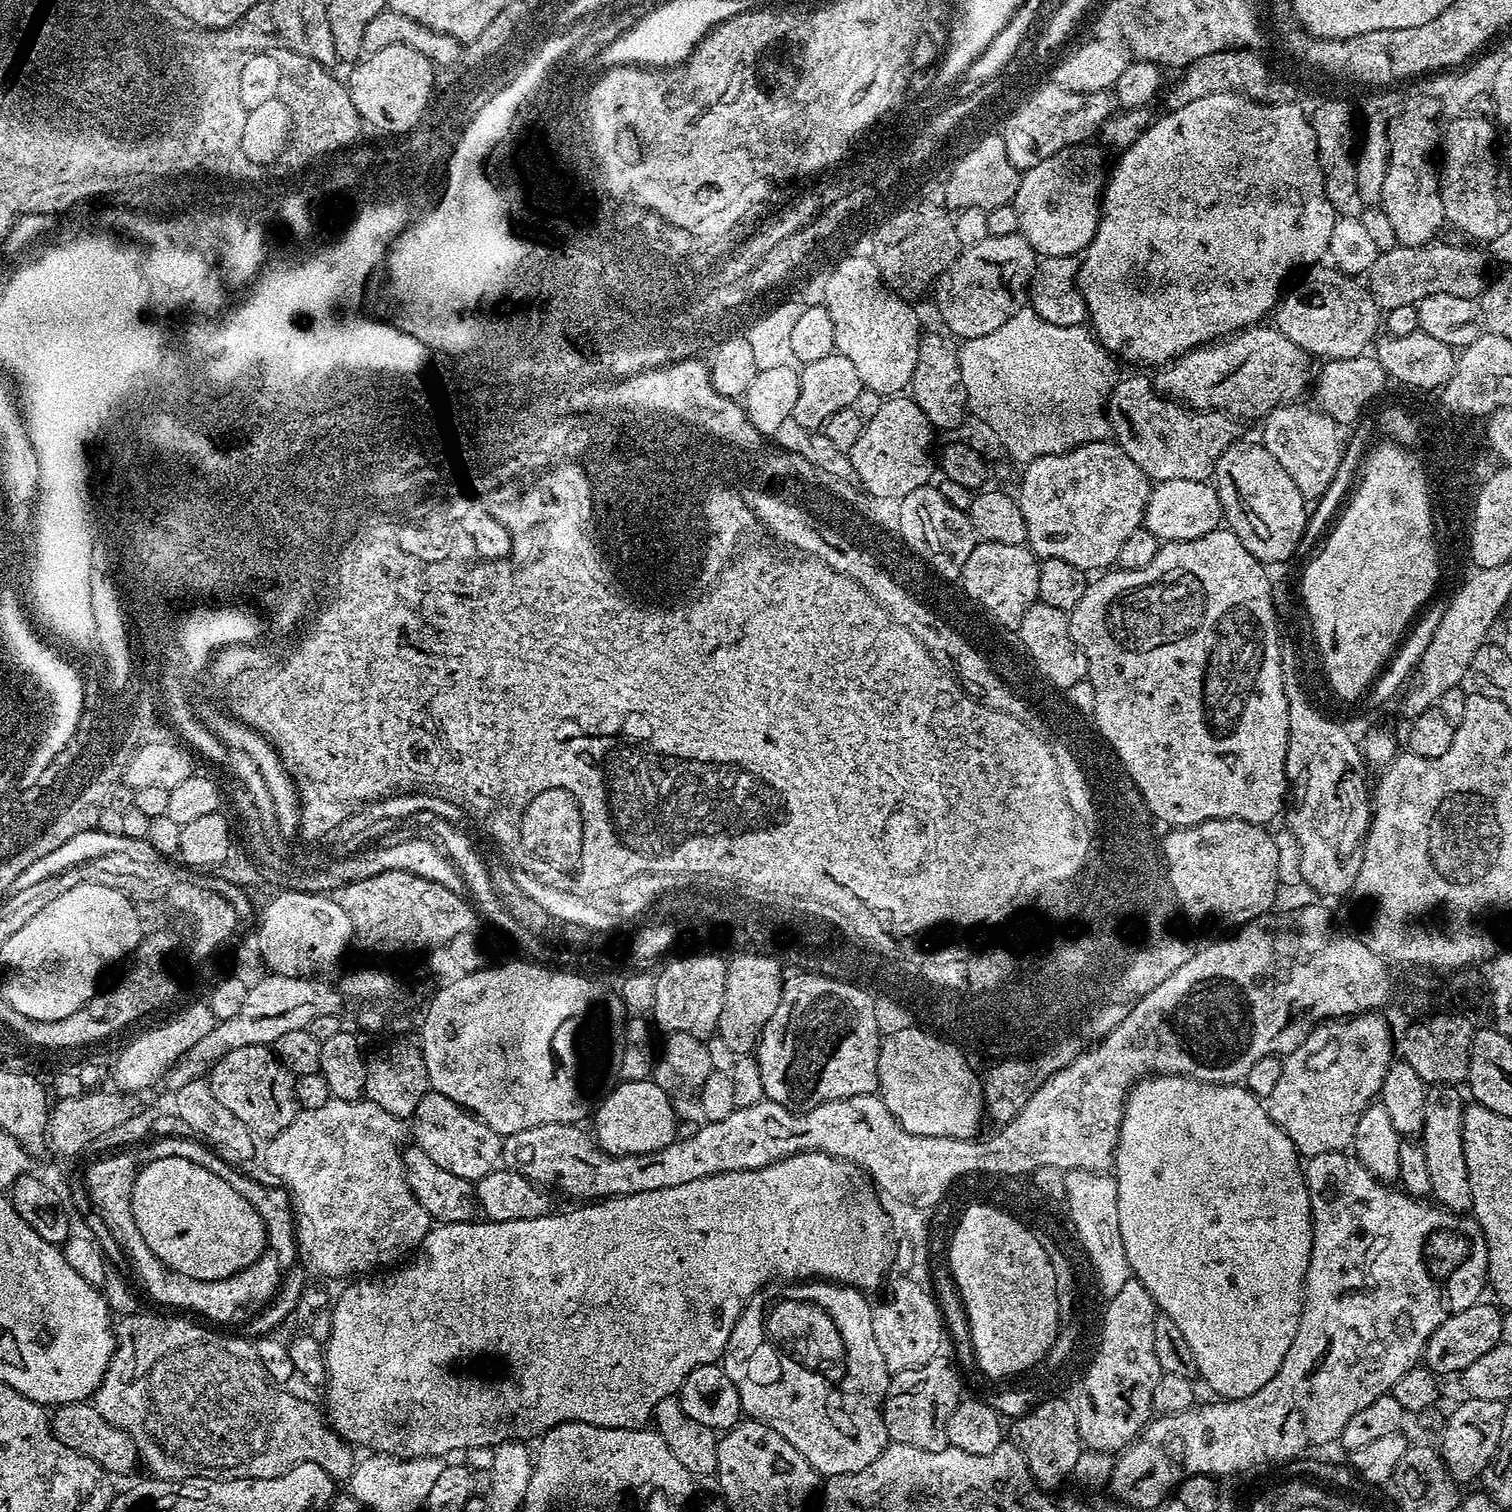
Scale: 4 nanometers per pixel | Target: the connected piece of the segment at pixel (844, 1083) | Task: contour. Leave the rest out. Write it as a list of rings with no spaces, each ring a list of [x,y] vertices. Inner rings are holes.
[[[801,977],[793,979],[791,984],[780,992],[778,1006],[774,1014],[760,1031],[754,1055],[760,1071],[763,1099],[773,1100],[791,1112],[809,1112],[822,1102],[834,1102],[838,1098],[870,1096],[879,1089],[878,1058],[876,1049],[876,1028],[872,1011],[866,1003],[869,1000],[855,988],[829,980]]]

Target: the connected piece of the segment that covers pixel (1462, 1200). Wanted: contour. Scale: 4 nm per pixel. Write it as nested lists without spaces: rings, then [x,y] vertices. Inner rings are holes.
[[[1437,1084],[1424,1093],[1426,1118],[1422,1133],[1422,1145],[1426,1154],[1426,1166],[1430,1173],[1431,1197],[1433,1201],[1449,1212],[1469,1213],[1472,1209],[1470,1174],[1466,1170],[1466,1154],[1462,1150],[1462,1118],[1466,1107],[1460,1101],[1459,1087]]]

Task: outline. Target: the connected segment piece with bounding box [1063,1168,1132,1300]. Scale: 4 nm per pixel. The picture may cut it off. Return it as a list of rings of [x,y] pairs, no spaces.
[[[1070,1168],[1063,1173],[1063,1178],[1068,1184],[1074,1222],[1080,1230],[1080,1236],[1082,1236],[1086,1248],[1092,1254],[1092,1260],[1094,1260],[1094,1264],[1100,1272],[1100,1278],[1102,1278],[1104,1288],[1100,1291],[1100,1295],[1103,1299],[1109,1300],[1115,1294],[1118,1294],[1126,1286],[1126,1282],[1132,1278],[1118,1225],[1118,1198],[1115,1175],[1091,1172],[1081,1168]]]

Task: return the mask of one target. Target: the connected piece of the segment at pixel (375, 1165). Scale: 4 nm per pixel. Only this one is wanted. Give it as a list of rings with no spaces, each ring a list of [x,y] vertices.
[[[361,1098],[330,1099],[315,1110],[300,1108],[294,1122],[263,1145],[264,1164],[273,1181],[279,1182],[291,1196],[295,1213],[296,1247],[324,1276],[368,1274],[379,1264],[388,1264],[408,1251],[419,1249],[434,1221],[414,1198],[404,1173],[402,1145],[406,1124],[388,1114],[381,1106]]]

